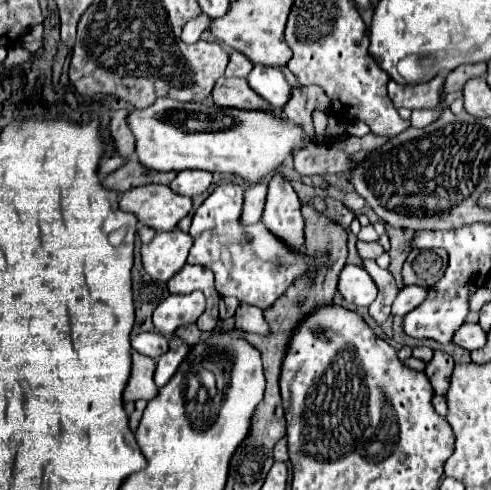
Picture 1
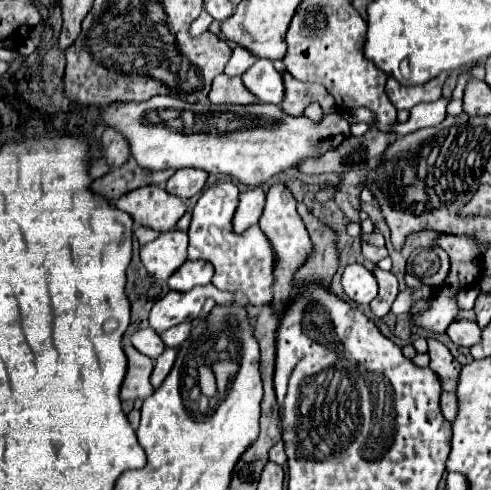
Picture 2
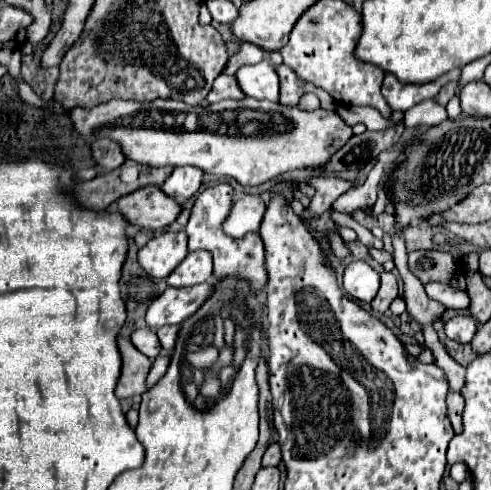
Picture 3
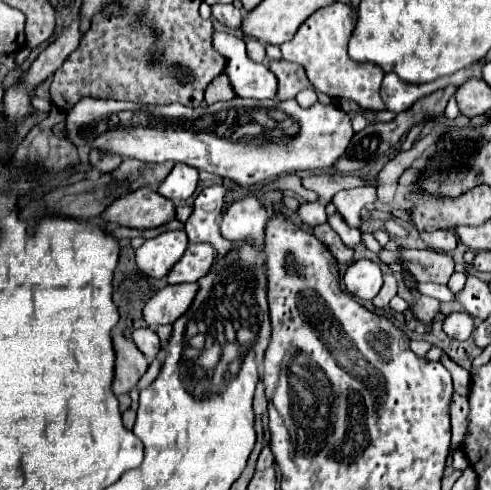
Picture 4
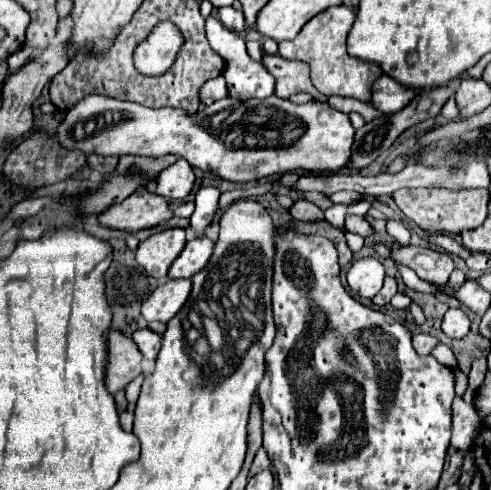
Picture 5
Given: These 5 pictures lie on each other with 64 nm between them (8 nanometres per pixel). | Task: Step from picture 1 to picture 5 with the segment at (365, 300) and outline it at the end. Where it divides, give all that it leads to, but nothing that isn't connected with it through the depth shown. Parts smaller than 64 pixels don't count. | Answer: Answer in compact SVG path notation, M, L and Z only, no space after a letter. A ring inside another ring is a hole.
M360 258L352 262L346 282L352 292L356 292L362 298L374 298L384 282L384 266L378 258Z

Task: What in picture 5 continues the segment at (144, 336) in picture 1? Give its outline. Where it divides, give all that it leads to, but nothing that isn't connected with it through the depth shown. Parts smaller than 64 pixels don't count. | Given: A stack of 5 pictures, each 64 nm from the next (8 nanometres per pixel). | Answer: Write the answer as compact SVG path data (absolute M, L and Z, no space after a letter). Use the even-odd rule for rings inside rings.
M142 328L142 330L136 330L132 334L132 338L138 344L138 350L144 354L146 360L156 360L158 352L160 352L160 344L162 344L160 334L152 332L150 328Z

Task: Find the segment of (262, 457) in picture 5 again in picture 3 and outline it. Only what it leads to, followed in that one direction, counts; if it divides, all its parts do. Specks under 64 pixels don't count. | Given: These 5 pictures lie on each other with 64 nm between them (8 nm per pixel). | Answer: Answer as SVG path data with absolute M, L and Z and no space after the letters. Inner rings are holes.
M270 444L264 458L262 458L262 466L278 466L282 460L280 456L280 446L278 444Z

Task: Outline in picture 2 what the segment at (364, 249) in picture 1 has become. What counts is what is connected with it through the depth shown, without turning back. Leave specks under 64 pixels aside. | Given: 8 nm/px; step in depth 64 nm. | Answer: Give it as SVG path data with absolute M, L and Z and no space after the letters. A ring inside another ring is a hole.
M362 242L362 254L366 260L370 260L372 264L376 264L378 260L382 260L384 256L388 256L386 248L376 248L374 244L368 244L368 242Z

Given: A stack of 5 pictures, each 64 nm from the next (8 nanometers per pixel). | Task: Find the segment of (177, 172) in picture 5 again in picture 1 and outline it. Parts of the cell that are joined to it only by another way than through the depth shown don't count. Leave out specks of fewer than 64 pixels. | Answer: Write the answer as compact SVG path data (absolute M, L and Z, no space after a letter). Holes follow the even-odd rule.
M192 170L192 172L180 172L176 176L176 180L170 184L170 188L176 194L182 196L200 196L208 190L208 186L212 184L212 174L204 172L204 170Z

